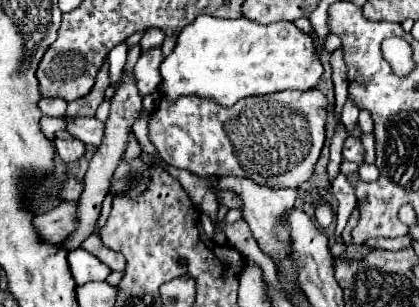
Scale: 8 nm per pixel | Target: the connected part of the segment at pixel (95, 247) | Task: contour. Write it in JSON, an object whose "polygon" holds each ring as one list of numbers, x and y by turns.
{"polygon":[[94,231,90,237,86,237,86,239,84,239,84,243,82,243,80,247,82,247,82,249,86,249,88,253,96,255,100,261,104,261,104,259,110,259,110,261,104,261,104,263,106,263,106,265,108,265,112,271,114,271,114,269,118,269,118,271,124,271,124,265,126,265,126,261,124,261,124,257,122,257,122,253,120,253,120,261,118,261,120,265,116,267,116,261,114,261,114,259,116,259,116,257,114,257,114,255,116,255,116,251,108,249,108,247,106,247,106,245,100,241,100,233,98,233,98,231]]}

